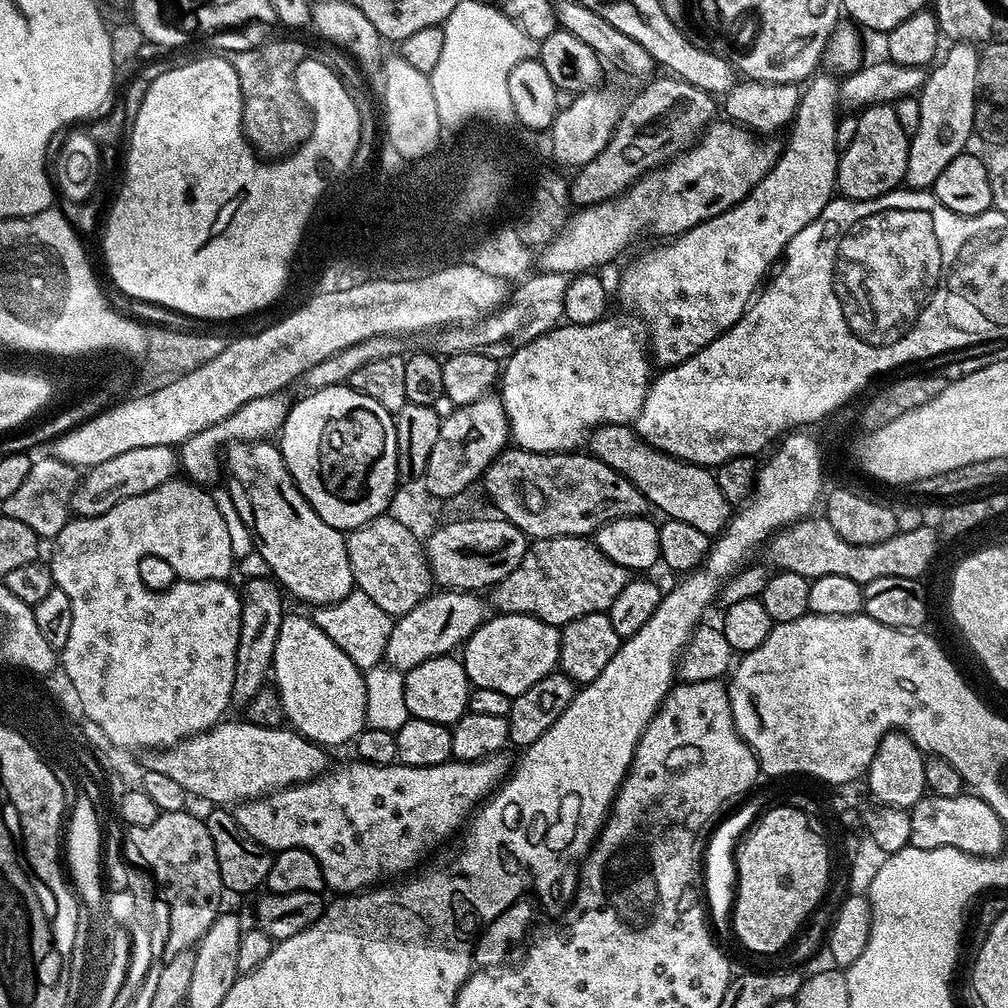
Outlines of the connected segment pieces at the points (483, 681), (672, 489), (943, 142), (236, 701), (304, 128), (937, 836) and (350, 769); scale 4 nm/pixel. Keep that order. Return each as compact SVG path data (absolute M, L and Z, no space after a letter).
M506 612L496 614L485 619L483 624L470 634L470 638L462 645L462 663L468 683L472 688L481 688L482 690L498 690L498 694L506 694L513 697L518 694L526 694L534 682L542 682L552 672L557 671L560 663L560 628L555 624L547 624L533 616L523 616L517 612Z
M603 424L591 433L587 451L624 475L645 496L653 509L657 508L669 520L686 522L713 538L723 532L734 511L733 505L718 490L715 471L703 464L686 464L674 456L667 456L644 441L635 427L626 424Z
M957 41L950 47L948 52L943 53L944 58L942 56L929 71L918 93L920 123L909 139L904 181L907 187L920 191L931 189L950 161L966 150L967 142L975 133L973 120L979 93L977 76L980 52L967 41Z
M269 577L254 578L247 582L245 588L241 589L241 632L240 640L237 646L236 668L234 674L233 688L231 690L231 705L233 707L240 707L240 710L247 709L248 704L257 694L263 689L264 680L267 681L269 672L272 666L272 656L274 652L274 645L277 641L278 630L281 629L281 624L286 615L284 609L284 597L281 587Z
M272 40L261 48L231 53L230 59L242 86L244 117L242 126L248 143L264 158L283 158L292 155L308 141L312 133L312 110L298 94L296 71L306 59L300 40Z
M926 794L910 809L908 817L910 845L913 848L957 848L972 856L999 856L1006 846L1006 826L998 814L994 814L992 807L975 794L961 794L954 798Z
M497 754L495 756L487 756L485 760L475 760L474 762L450 759L445 764L439 764L438 766L406 766L399 762L378 766L377 764L367 764L365 760L356 758L353 759L353 764L344 764L341 768L336 769L333 767L331 770L316 776L313 780L306 781L305 784L291 784L288 788L279 788L276 792L270 792L267 796L261 796L259 800L245 800L235 805L234 815L238 826L242 826L242 830L246 830L246 834L250 834L250 838L254 838L254 842L258 842L263 848L268 849L273 854L282 850L290 850L291 848L301 848L310 854L314 854L314 858L318 858L318 866L322 866L322 878L325 885L329 889L333 888L333 893L351 894L379 885L381 883L380 876L397 875L396 877L399 877L401 874L411 873L415 869L412 867L416 863L419 865L421 861L428 858L423 858L423 856L430 855L439 844L446 843L456 831L457 835L465 827L466 821L471 817L472 813L504 783L510 771L510 760L508 764L506 757L507 755Z

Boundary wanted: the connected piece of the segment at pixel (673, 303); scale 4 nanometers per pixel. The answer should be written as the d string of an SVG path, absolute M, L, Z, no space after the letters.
M832 74L820 75L813 75L807 81L808 89L805 87L801 91L798 110L787 133L788 141L784 144L785 152L783 148L777 155L776 163L760 179L758 186L754 186L752 193L730 210L661 243L664 244L661 248L644 253L625 270L620 280L620 296L629 300L633 310L644 319L648 327L650 356L657 365L681 364L714 342L714 338L729 332L744 317L744 311L765 283L769 275L768 267L783 257L790 238L794 238L802 226L810 226L810 222L814 222L814 218L818 218L818 214L822 214L822 210L837 195L836 171L840 165L841 149L836 146L836 108L841 107L840 80Z

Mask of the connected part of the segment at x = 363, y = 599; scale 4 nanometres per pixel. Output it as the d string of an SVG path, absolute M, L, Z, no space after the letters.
M357 588L336 603L313 605L310 610L310 619L339 648L349 654L350 660L363 672L384 660L386 646L389 644L390 634L395 624L392 616L386 614L380 606L375 605L365 591Z

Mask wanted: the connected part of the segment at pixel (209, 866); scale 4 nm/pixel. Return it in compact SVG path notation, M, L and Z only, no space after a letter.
M191 810L182 812L161 812L160 817L155 822L150 822L150 826L134 826L125 831L124 848L122 847L122 855L125 860L134 868L139 868L148 873L149 876L155 881L155 887L158 889L159 895L168 903L168 937L164 940L164 953L165 957L173 956L174 954L182 954L183 952L192 952L201 938L206 934L206 930L210 930L210 926L214 922L214 918L220 915L222 905L220 899L226 896L224 890L224 883L222 882L222 874L218 874L218 854L214 854L214 841L210 838L210 830L207 823L203 819L200 820L195 816Z

